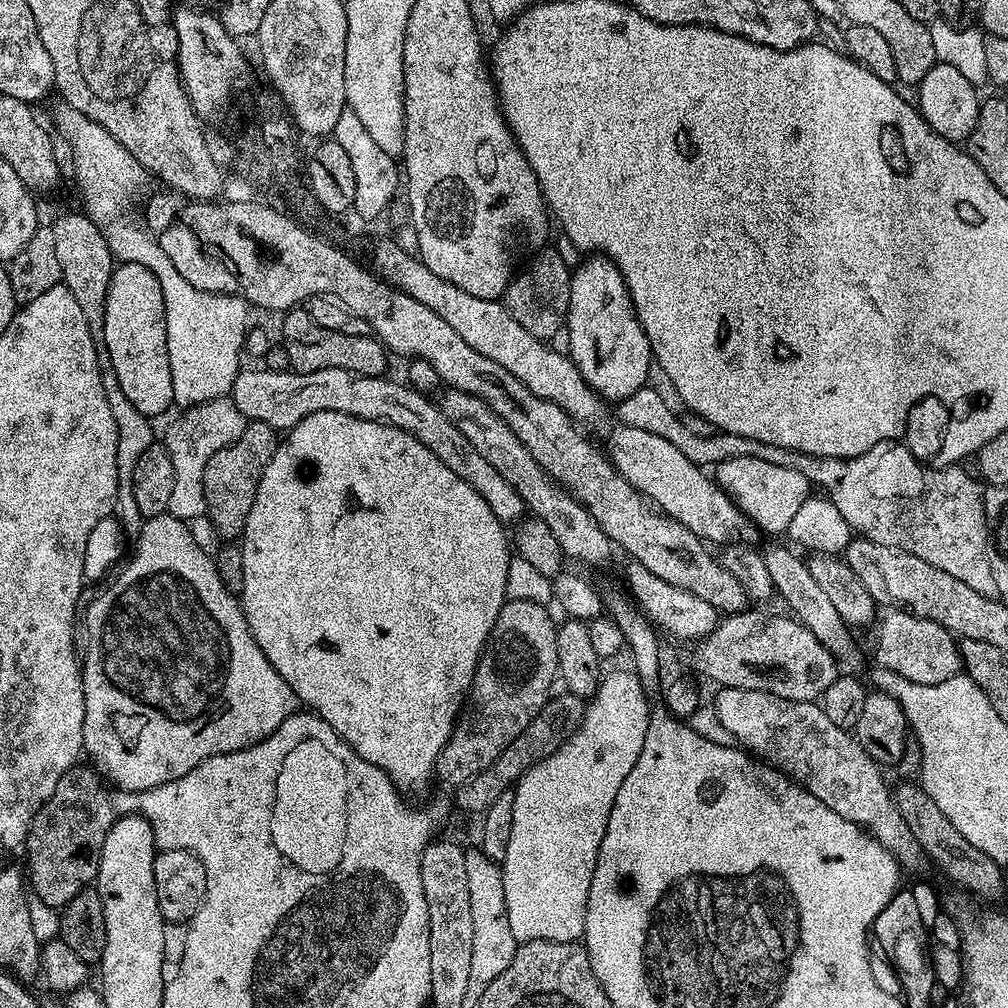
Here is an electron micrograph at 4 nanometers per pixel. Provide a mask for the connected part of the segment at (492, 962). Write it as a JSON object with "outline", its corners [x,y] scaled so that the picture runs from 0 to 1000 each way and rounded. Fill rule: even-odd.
{"outline":[[[476,843],[465,844],[461,851],[464,870],[464,895],[468,915],[467,954],[464,958],[462,995],[468,996],[475,991],[480,979],[490,972],[509,953],[514,939],[506,925],[504,909],[501,908],[501,881],[496,871],[496,861]]]}

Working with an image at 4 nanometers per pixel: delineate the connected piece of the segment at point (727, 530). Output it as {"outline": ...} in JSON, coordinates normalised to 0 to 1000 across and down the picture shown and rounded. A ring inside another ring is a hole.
{"outline":[[[611,423],[603,437],[601,450],[618,479],[633,484],[629,486],[646,497],[656,509],[683,524],[695,537],[713,542],[746,542],[742,540],[756,532],[755,525],[742,515],[725,492],[703,469],[702,472],[698,469],[701,467],[695,461],[685,458],[662,432],[645,431],[626,423]]]}

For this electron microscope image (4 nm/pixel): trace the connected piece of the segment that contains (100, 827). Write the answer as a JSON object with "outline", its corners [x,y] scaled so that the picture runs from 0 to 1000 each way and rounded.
{"outline":[[[72,760],[58,772],[58,780],[54,780],[54,788],[34,808],[32,818],[28,821],[28,861],[26,869],[30,874],[31,884],[48,901],[63,902],[83,881],[94,874],[101,835],[105,835],[105,827],[109,823],[113,807],[111,807],[111,790],[106,786],[104,775],[94,761],[79,762]]]}

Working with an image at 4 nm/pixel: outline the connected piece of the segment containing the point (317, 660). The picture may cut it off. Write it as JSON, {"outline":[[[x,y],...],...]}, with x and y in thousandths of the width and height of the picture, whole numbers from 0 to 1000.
{"outline":[[[319,407],[315,411],[308,411],[304,415],[300,415],[300,419],[285,426],[283,433],[286,434],[283,437],[281,434],[275,439],[270,453],[266,455],[266,461],[260,466],[252,496],[246,506],[246,512],[242,515],[242,523],[236,532],[236,537],[238,536],[238,587],[236,586],[236,594],[238,602],[242,605],[242,618],[246,620],[248,629],[254,635],[254,640],[258,642],[262,652],[268,657],[268,661],[286,678],[288,685],[292,685],[295,695],[299,699],[305,700],[313,709],[324,716],[356,750],[363,752],[363,756],[378,762],[392,776],[398,787],[421,786],[425,782],[425,773],[430,773],[433,765],[435,748],[438,748],[438,740],[442,740],[449,722],[452,721],[452,715],[461,701],[462,691],[468,685],[470,665],[473,657],[476,656],[476,648],[479,647],[480,639],[484,636],[486,625],[490,621],[492,610],[496,608],[496,602],[502,598],[500,585],[502,583],[502,562],[506,555],[505,533],[500,533],[500,524],[496,521],[491,506],[484,501],[485,497],[477,492],[474,486],[470,486],[461,476],[454,474],[454,470],[450,470],[450,466],[443,464],[432,450],[423,446],[423,442],[419,442],[419,438],[415,438],[413,435],[391,423],[351,415],[347,411],[335,411],[331,407]]]}

